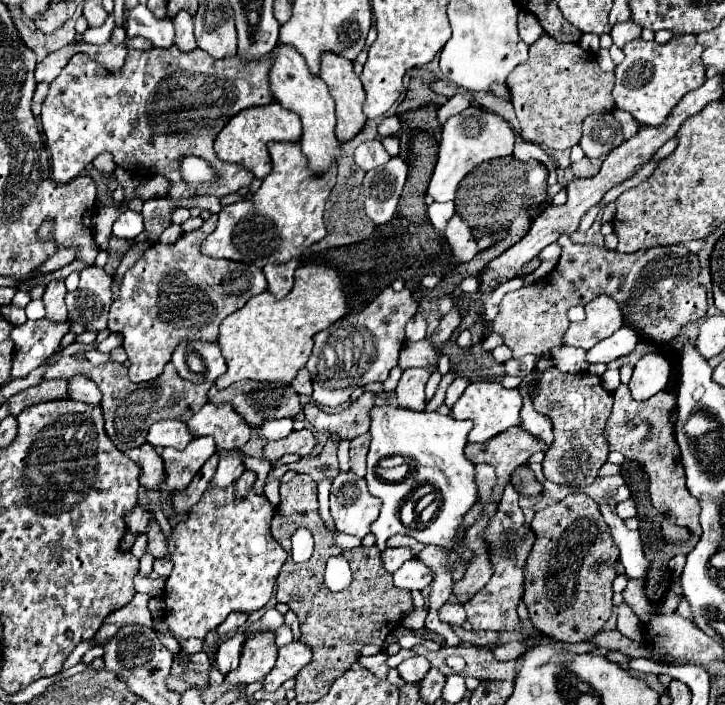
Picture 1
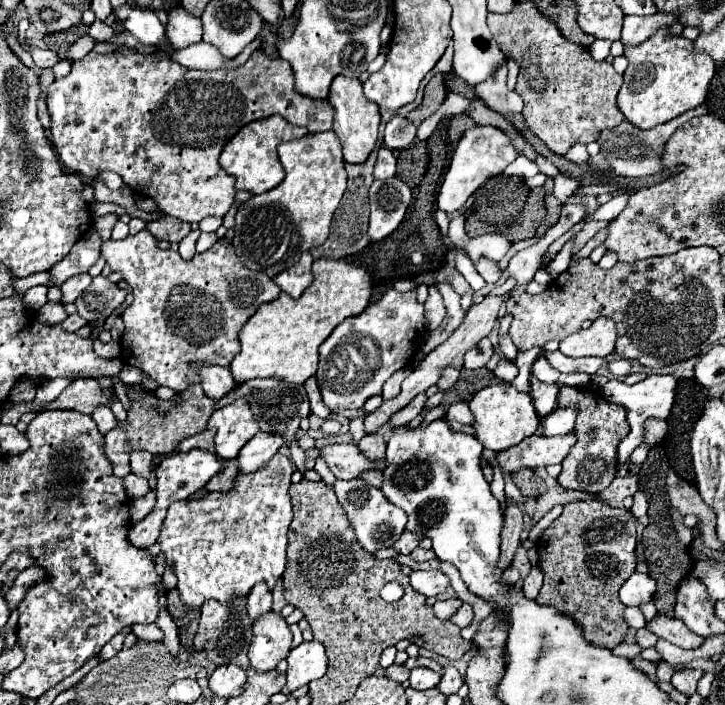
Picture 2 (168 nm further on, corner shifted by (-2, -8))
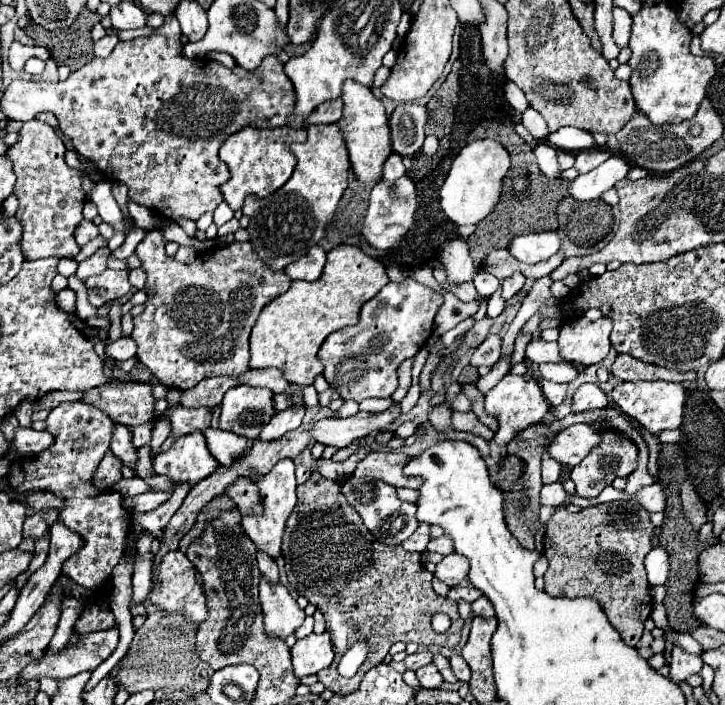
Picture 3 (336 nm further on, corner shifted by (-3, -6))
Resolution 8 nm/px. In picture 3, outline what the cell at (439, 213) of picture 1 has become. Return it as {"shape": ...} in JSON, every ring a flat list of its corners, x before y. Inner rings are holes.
{"shape":[[478,272,476,278,474,278,474,284,476,284,476,290,478,290,480,296,492,296,498,290,500,282,486,272]]}

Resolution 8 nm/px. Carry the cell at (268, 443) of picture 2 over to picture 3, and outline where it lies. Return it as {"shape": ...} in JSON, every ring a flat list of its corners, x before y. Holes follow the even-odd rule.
{"shape":[[300,404,296,408,286,408,282,412,278,412,270,424,266,424,266,428,262,428,260,432,260,440,276,440,278,436,284,436,288,430,294,430,302,424,306,412,306,404]]}

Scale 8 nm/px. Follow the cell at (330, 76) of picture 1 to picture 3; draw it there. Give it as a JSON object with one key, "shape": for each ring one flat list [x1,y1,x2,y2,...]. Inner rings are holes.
{"shape":[[352,80,344,84,342,100,344,100,344,116,338,122,338,126,342,128,342,134,346,138,352,170,358,180,378,182,382,180,382,164,386,162,386,156,390,156,392,152,390,128,388,128,388,116,384,112,384,104,372,94,370,88,356,84]]}

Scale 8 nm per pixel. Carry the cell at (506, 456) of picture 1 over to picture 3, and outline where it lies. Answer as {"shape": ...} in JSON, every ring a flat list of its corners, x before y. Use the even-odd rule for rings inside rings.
{"shape":[[574,424,564,428,554,442,548,444,548,452,560,464,568,464,574,468,584,460,594,446,600,444,600,434,588,424]]}

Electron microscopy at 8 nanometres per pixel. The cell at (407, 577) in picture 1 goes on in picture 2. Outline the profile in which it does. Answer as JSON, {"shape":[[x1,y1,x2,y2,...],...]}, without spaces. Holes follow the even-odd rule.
{"shape":[[413,570,409,574,409,584,413,586,413,590,421,592,425,598,431,598,449,586,449,578,441,570,429,570,429,572]]}

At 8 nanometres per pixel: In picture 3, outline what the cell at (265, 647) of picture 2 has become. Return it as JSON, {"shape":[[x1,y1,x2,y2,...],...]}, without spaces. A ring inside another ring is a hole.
{"shape":[[264,576,260,578,260,604,264,610,266,632,286,638,292,634,306,618,304,610,290,596,288,588,278,584,270,584]]}

